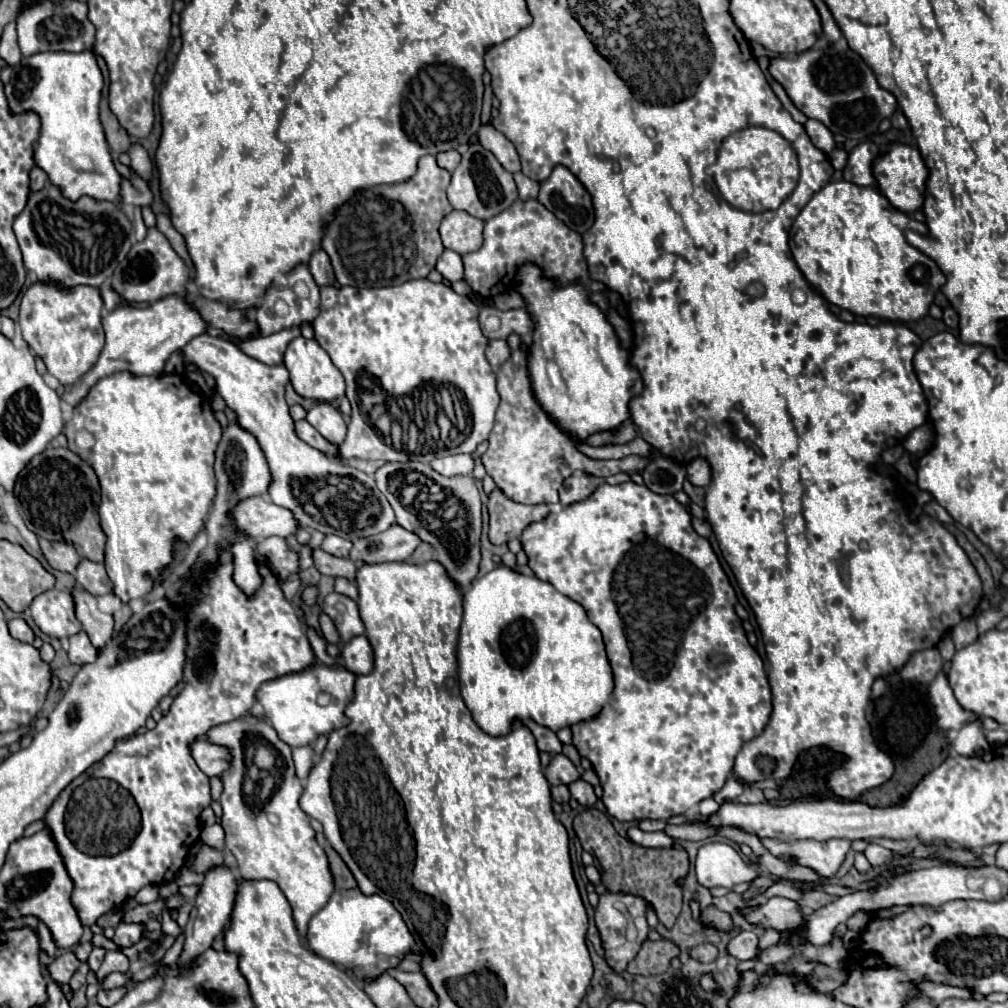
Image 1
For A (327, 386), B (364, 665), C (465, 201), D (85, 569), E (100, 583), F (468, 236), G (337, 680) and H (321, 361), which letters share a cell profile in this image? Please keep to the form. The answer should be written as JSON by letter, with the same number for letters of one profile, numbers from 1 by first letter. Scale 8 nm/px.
{"A":1,"B":2,"C":3,"D":4,"E":4,"F":5,"G":6,"H":1}

